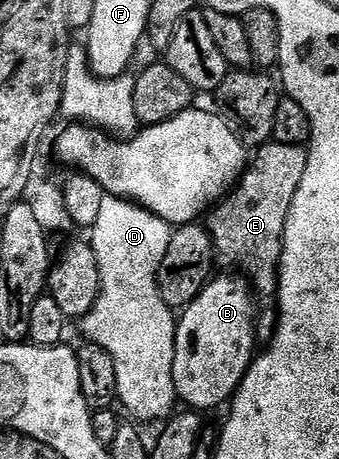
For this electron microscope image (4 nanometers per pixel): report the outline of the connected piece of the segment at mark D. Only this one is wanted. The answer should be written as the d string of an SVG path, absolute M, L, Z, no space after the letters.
M105 195L99 210L99 217L91 228L93 235L92 260L95 262L95 276L99 282L97 299L88 313L80 322L81 329L86 333L92 344L107 351L114 361L116 400L138 422L157 421L168 418L174 412L173 401L178 400L173 382L173 364L175 363L175 335L177 322L174 310L163 303L161 292L157 289L157 272L163 263L163 255L167 255L169 240L173 229L166 221L142 209L131 201L120 197Z

